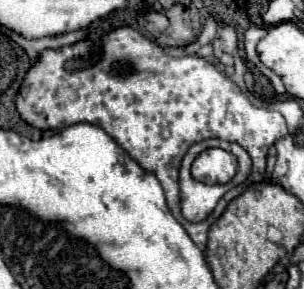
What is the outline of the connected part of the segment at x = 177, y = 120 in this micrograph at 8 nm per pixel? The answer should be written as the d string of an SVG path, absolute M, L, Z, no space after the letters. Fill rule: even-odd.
M118 28L118 30L110 32L108 34L108 52L102 48L102 52L86 68L68 72L66 62L68 62L68 46L58 48L58 50L44 50L38 56L38 60L28 70L28 74L20 86L20 92L16 96L16 110L22 116L22 120L40 130L66 128L66 126L72 126L78 122L88 122L88 124L94 124L94 126L100 126L102 130L106 130L108 136L112 136L116 140L116 144L120 144L120 148L124 148L128 152L128 156L132 156L132 160L136 160L146 172L152 172L160 180L160 184L166 192L166 200L168 200L168 208L170 208L172 216L176 216L176 220L180 220L180 224L184 224L184 230L194 240L194 244L200 250L204 250L210 224L224 212L226 204L232 198L236 198L238 194L242 194L246 190L246 186L238 186L238 188L234 188L234 192L224 194L222 200L218 202L216 210L204 222L204 226L184 220L180 214L180 198L178 198L178 170L180 170L184 154L188 152L188 148L192 144L208 140L208 138L236 142L252 158L252 174L250 174L248 182L258 184L264 180L268 148L278 138L286 136L284 116L270 108L256 108L248 100L248 96L238 88L238 84L234 84L222 70L218 70L208 60L198 58L198 56L172 58L156 42L144 38L134 28Z

